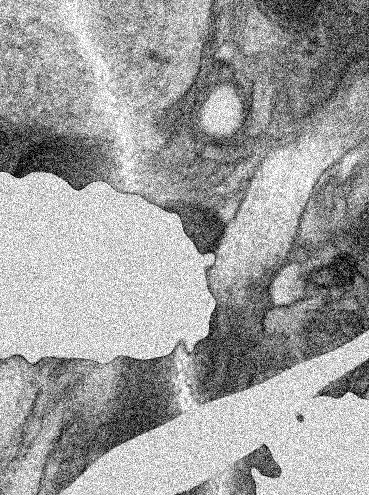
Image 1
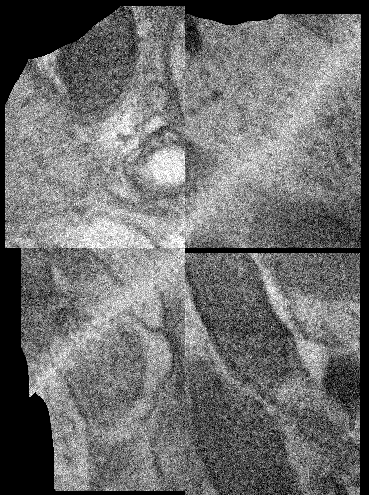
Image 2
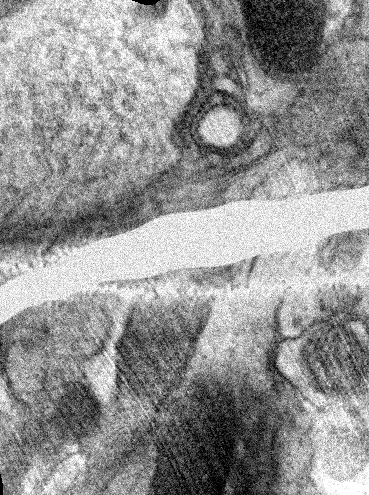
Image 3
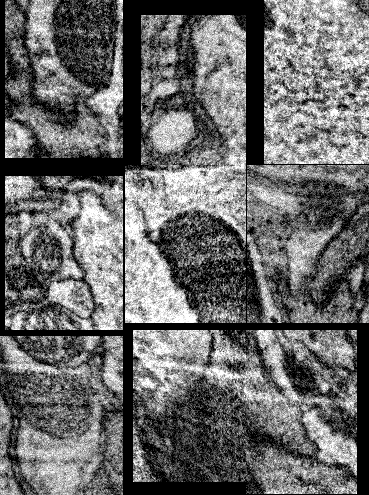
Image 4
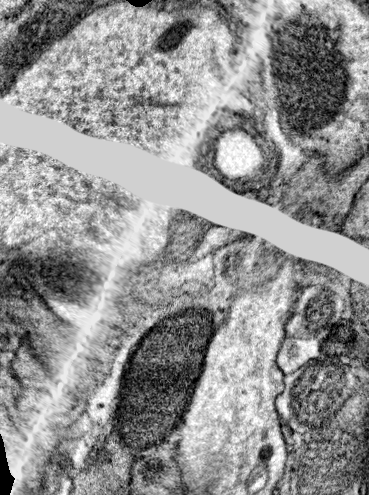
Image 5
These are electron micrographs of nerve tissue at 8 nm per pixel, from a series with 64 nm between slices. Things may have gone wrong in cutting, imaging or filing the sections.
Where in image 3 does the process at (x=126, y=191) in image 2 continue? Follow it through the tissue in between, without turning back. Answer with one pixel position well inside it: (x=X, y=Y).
(x=261, y=143)

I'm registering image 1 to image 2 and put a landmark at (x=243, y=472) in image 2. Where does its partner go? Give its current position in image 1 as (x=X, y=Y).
(x=163, y=389)

